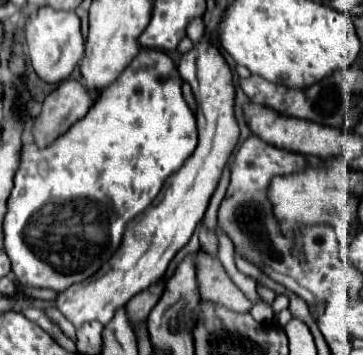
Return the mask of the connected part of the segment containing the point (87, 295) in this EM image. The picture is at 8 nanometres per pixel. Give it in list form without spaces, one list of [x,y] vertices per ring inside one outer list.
[[[202,35],[192,45],[192,49],[180,57],[178,71],[192,87],[196,101],[198,145],[184,161],[186,165],[170,175],[150,207],[146,207],[140,217],[134,217],[134,221],[128,223],[122,243],[110,261],[106,261],[106,265],[102,265],[94,277],[88,277],[78,285],[70,285],[70,289],[64,289],[58,295],[56,305],[66,315],[66,319],[74,323],[74,327],[80,327],[88,321],[100,321],[106,325],[118,307],[126,305],[136,293],[144,291],[166,273],[172,257],[190,241],[196,225],[202,221],[210,197],[218,187],[220,175],[238,143],[240,127],[234,115],[234,75],[218,47],[212,45],[206,35]]]

